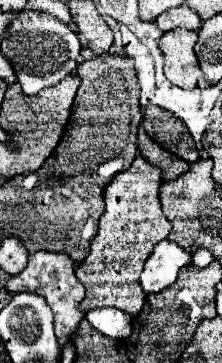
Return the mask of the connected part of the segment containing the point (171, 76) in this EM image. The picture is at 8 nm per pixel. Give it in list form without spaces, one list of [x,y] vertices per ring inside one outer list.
[[[177,28],[161,36],[159,48],[165,58],[165,76],[179,88],[195,88],[203,76],[197,56],[193,52],[197,32]]]

